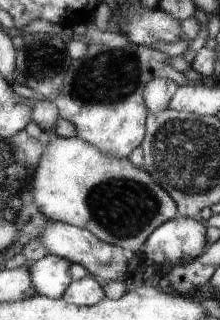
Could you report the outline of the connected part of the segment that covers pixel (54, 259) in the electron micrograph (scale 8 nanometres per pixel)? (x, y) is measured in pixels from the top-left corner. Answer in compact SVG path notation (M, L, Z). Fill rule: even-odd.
M49 253L45 257L28 264L31 281L34 282L38 295L51 299L60 299L68 285L71 262Z

